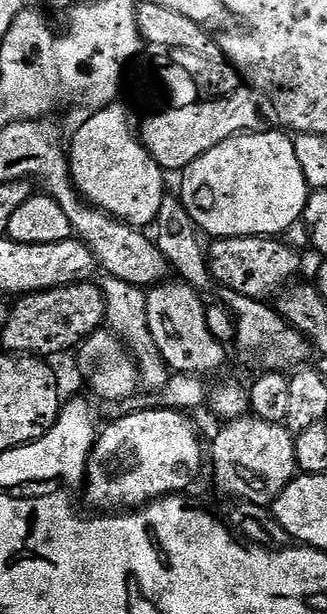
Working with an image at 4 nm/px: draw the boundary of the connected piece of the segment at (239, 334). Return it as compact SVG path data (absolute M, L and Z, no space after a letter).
M221 288L218 297L219 304L232 313L236 321L235 348L238 347L244 353L253 353L264 364L268 371L284 371L287 365L300 367L310 354L310 345L303 333L292 328L271 304L263 300L248 298L244 294L236 293L230 288Z

